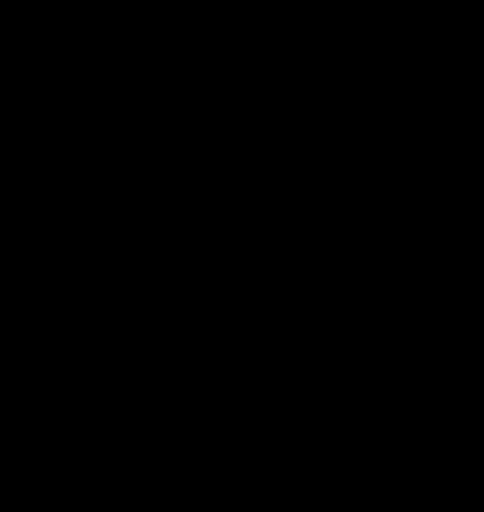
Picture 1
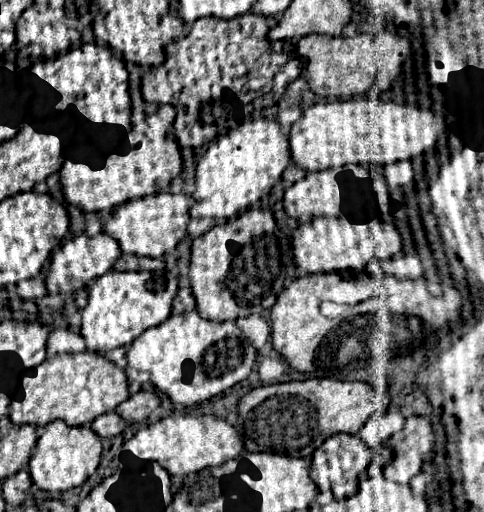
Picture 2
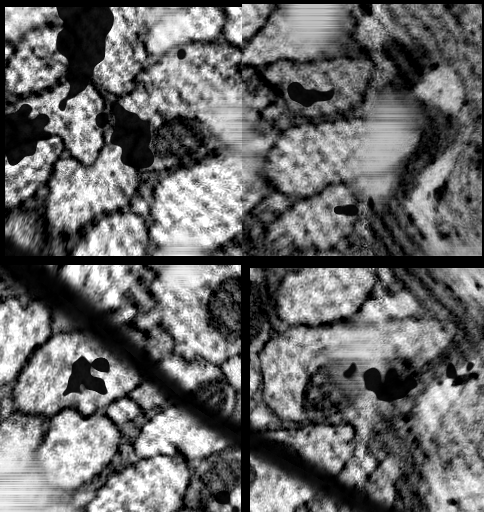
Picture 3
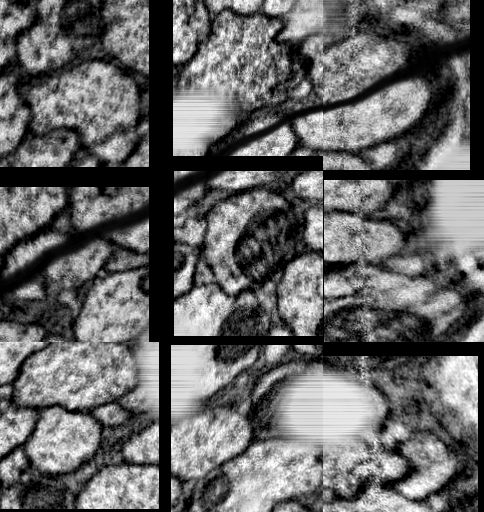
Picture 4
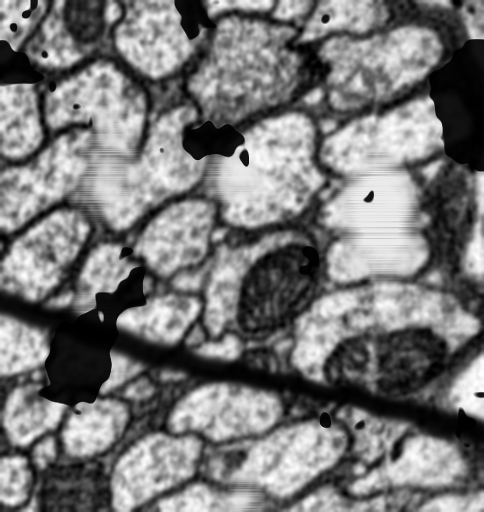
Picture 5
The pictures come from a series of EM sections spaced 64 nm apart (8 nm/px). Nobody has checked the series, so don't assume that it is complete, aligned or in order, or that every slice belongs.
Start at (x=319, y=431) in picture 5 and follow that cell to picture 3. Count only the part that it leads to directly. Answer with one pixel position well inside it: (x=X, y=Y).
(x=270, y=486)

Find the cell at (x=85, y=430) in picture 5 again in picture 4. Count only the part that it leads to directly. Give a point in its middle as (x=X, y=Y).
(x=63, y=438)

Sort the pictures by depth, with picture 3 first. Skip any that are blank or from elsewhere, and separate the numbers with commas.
3, 2, 4, 5

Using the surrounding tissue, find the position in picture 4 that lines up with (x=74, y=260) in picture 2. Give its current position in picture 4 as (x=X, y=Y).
(x=60, y=268)

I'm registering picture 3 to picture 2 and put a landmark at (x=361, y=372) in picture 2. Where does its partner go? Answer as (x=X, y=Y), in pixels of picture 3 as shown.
(x=348, y=413)

